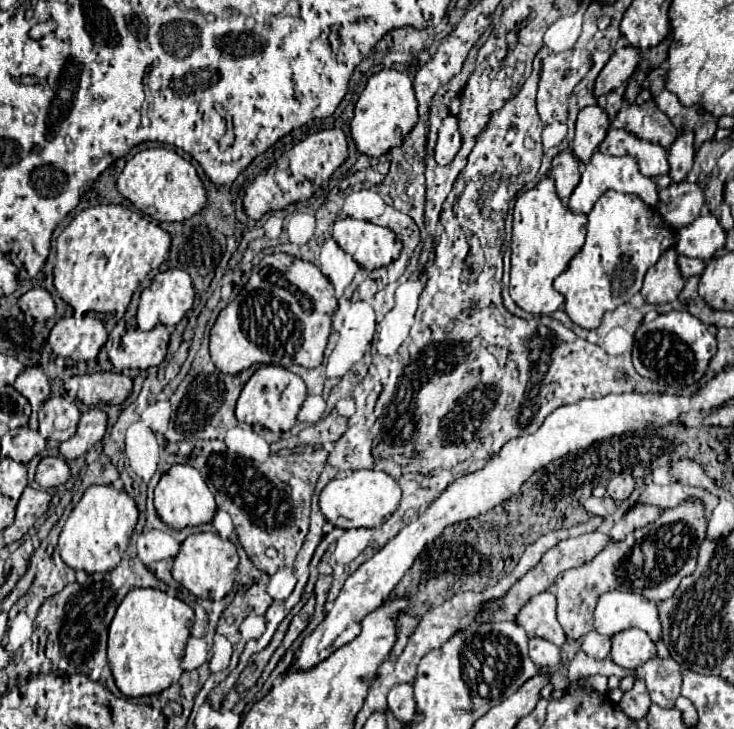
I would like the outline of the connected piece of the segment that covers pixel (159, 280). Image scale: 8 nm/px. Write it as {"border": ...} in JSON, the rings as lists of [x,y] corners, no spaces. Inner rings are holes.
{"border":[[[185,270],[159,272],[151,286],[141,292],[137,324],[141,330],[153,330],[159,324],[177,326],[193,308],[193,302],[195,290]]]}

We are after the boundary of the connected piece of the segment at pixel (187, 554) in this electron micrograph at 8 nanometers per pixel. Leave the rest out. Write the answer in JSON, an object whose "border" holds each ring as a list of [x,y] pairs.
{"border":[[[201,532],[201,534],[187,536],[187,540],[181,544],[181,550],[175,556],[175,564],[173,564],[173,578],[197,598],[221,600],[233,588],[237,562],[239,556],[233,542],[223,540],[217,534]]]}

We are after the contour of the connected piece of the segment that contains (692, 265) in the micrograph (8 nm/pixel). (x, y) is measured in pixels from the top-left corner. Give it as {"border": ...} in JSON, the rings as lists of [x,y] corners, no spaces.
{"border":[[[679,256],[677,258],[677,266],[679,266],[679,272],[683,274],[683,278],[689,278],[689,276],[697,276],[703,272],[707,262],[703,260],[695,260],[695,258],[687,258],[687,256]]]}

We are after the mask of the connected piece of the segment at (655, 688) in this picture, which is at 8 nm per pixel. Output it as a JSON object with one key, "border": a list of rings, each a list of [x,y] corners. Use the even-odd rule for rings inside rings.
{"border":[[[653,658],[643,666],[651,702],[661,708],[673,708],[679,698],[681,668],[673,658]]]}

